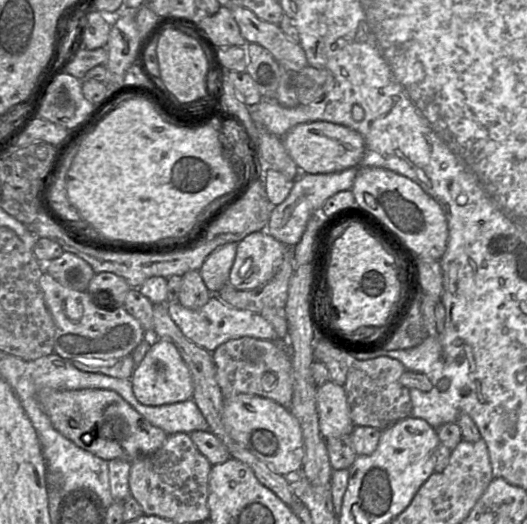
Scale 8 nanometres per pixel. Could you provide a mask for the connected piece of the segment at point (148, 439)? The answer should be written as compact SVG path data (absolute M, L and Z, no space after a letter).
M42 389L38 401L54 428L78 447L101 459L128 462L158 450L168 435L141 416L117 392L108 389Z

